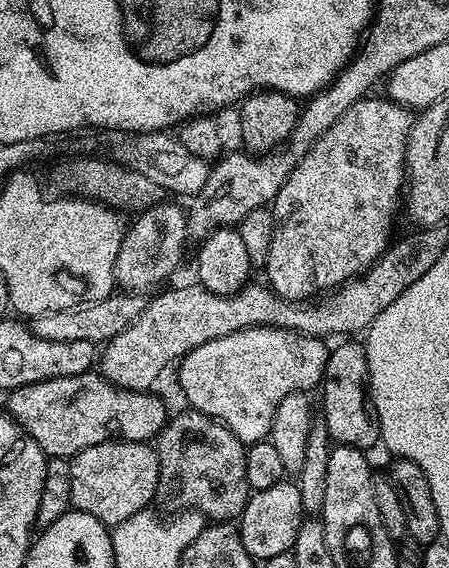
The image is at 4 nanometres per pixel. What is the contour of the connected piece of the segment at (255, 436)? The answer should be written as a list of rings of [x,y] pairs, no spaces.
[[[248,327],[227,337],[207,341],[207,345],[199,345],[199,349],[188,351],[176,368],[177,383],[189,402],[186,404],[192,410],[220,419],[243,444],[260,443],[269,438],[279,401],[283,401],[287,393],[312,392],[312,387],[314,390],[324,379],[330,348],[321,343],[324,342],[316,335],[304,335],[282,327]]]

